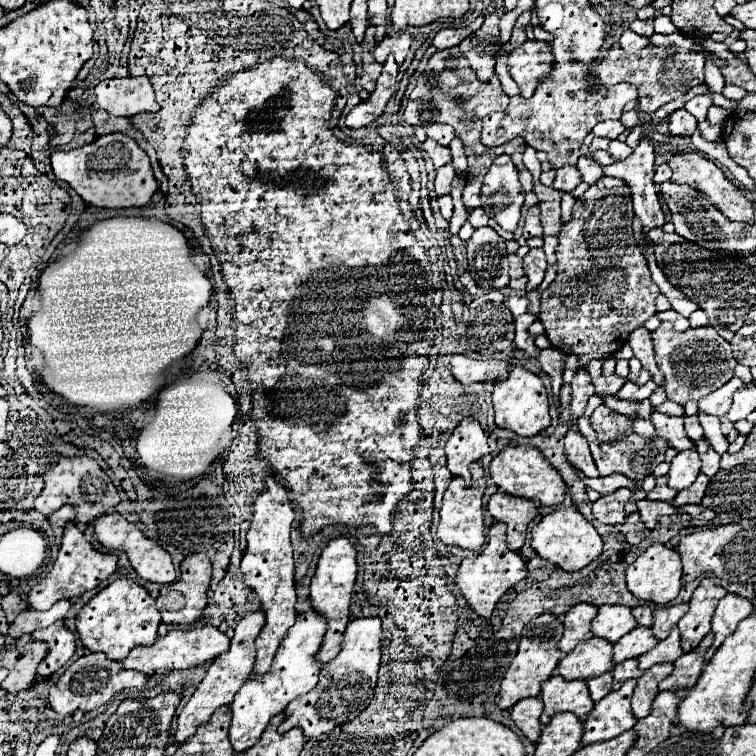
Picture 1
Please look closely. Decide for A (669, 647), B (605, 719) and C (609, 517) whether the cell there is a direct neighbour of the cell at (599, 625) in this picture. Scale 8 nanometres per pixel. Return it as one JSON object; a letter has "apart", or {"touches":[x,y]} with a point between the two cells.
{"A":"apart","B":"apart","C":"apart"}

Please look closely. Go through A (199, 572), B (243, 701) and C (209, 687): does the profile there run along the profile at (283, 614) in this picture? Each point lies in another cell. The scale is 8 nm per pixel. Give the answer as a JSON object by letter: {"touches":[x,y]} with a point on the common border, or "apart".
{"A":"apart","B":{"touches":[276,649]},"C":{"touches":[257,636]}}

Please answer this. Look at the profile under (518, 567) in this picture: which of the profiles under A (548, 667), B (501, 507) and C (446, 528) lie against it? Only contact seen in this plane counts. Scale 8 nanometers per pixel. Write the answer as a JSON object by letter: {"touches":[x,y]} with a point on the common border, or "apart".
{"A":"apart","B":{"touches":[505,536]},"C":{"touches":[484,543]}}

